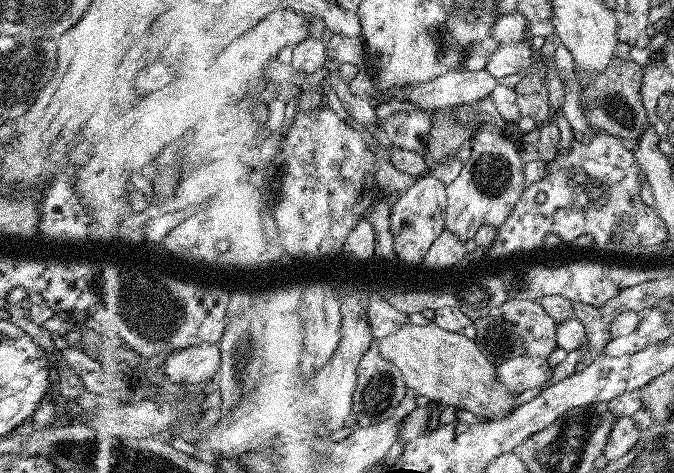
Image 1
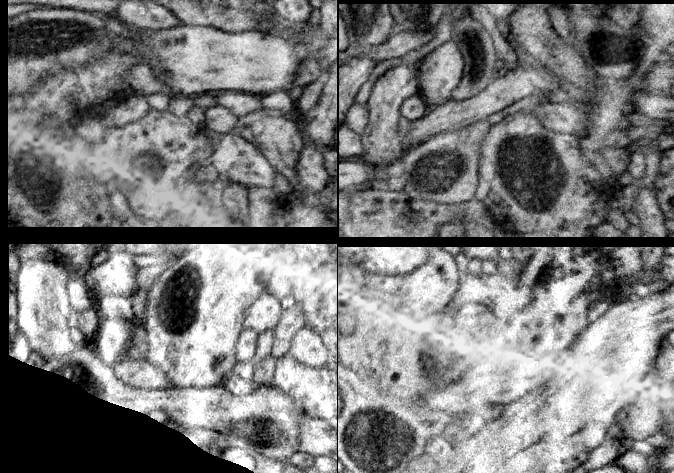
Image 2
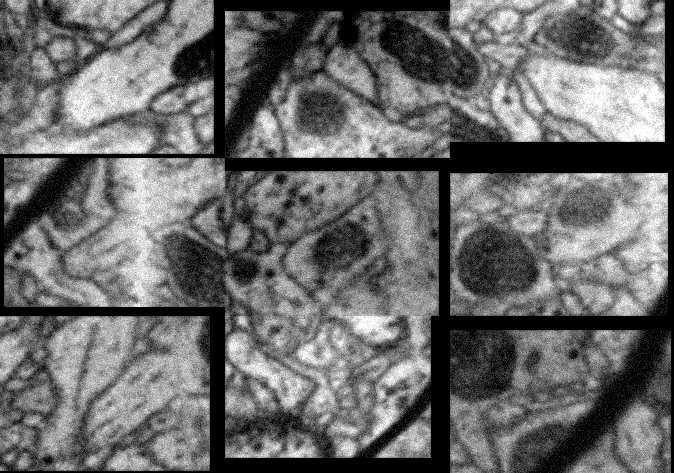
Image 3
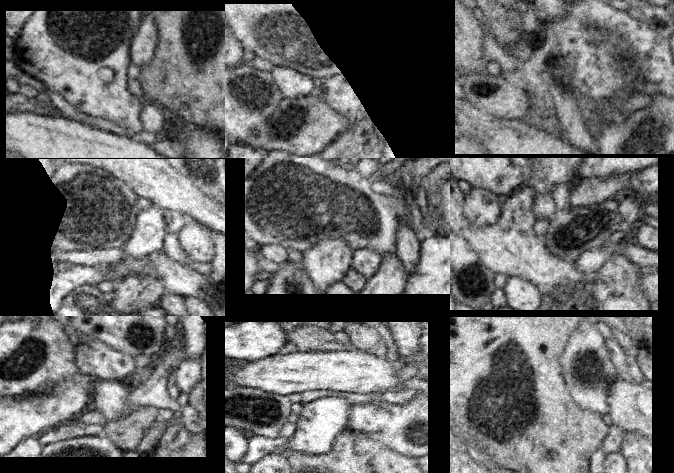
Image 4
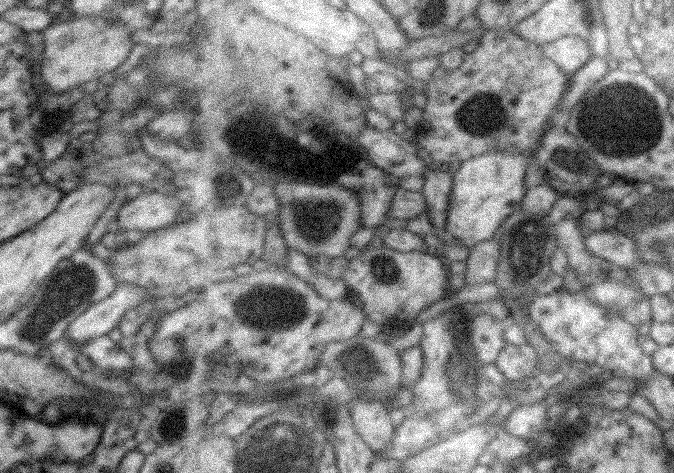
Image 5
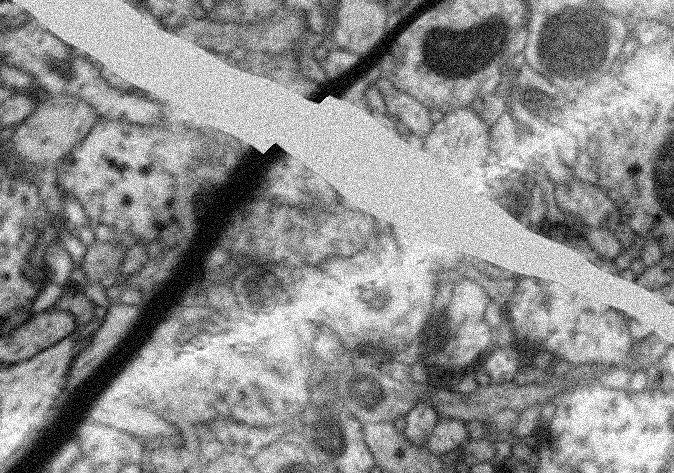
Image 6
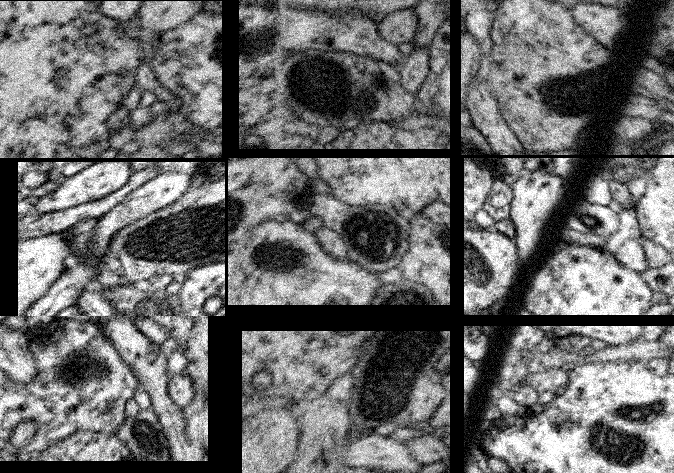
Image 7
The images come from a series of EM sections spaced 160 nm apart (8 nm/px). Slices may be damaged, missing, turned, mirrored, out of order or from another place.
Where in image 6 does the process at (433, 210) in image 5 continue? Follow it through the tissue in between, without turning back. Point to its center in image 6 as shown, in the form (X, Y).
(416, 114)

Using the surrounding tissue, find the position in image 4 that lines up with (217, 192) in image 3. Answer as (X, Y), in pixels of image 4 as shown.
(480, 254)

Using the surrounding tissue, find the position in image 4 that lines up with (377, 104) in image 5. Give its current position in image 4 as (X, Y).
(590, 472)

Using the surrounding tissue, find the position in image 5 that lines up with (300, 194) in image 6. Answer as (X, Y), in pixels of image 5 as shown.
(358, 177)

